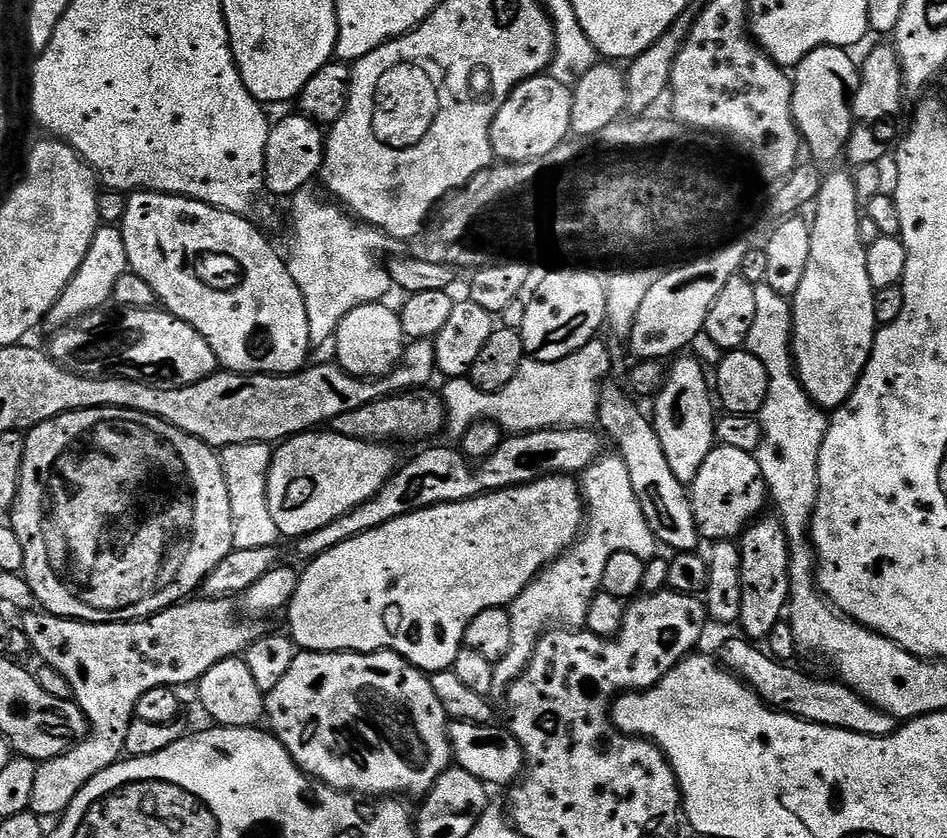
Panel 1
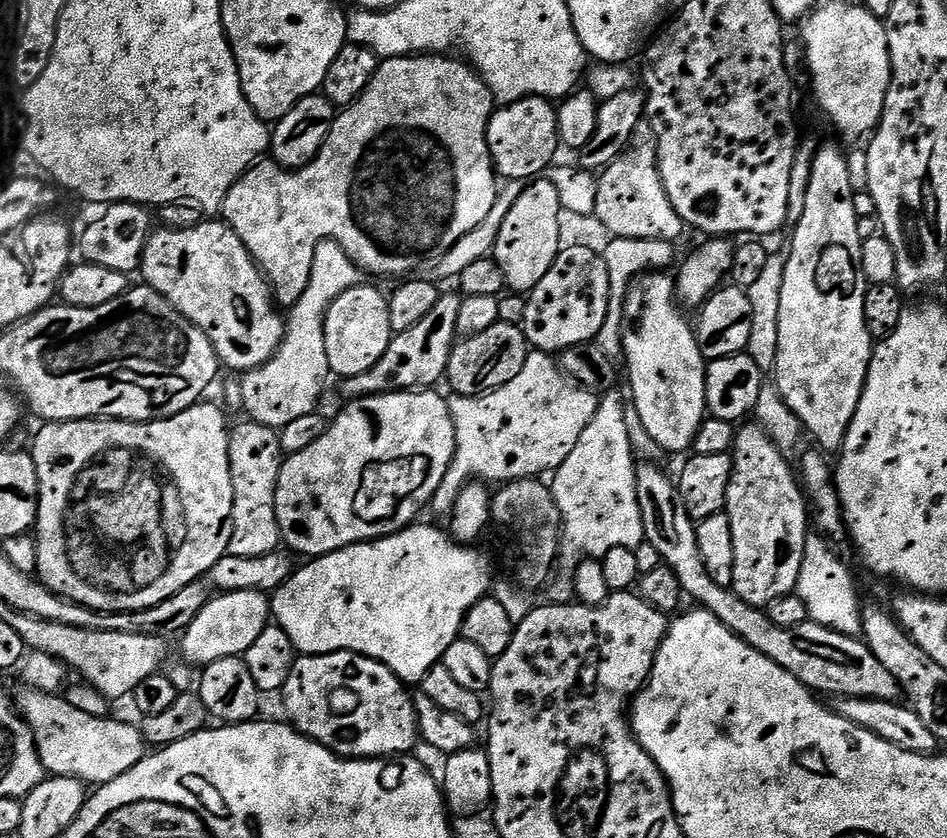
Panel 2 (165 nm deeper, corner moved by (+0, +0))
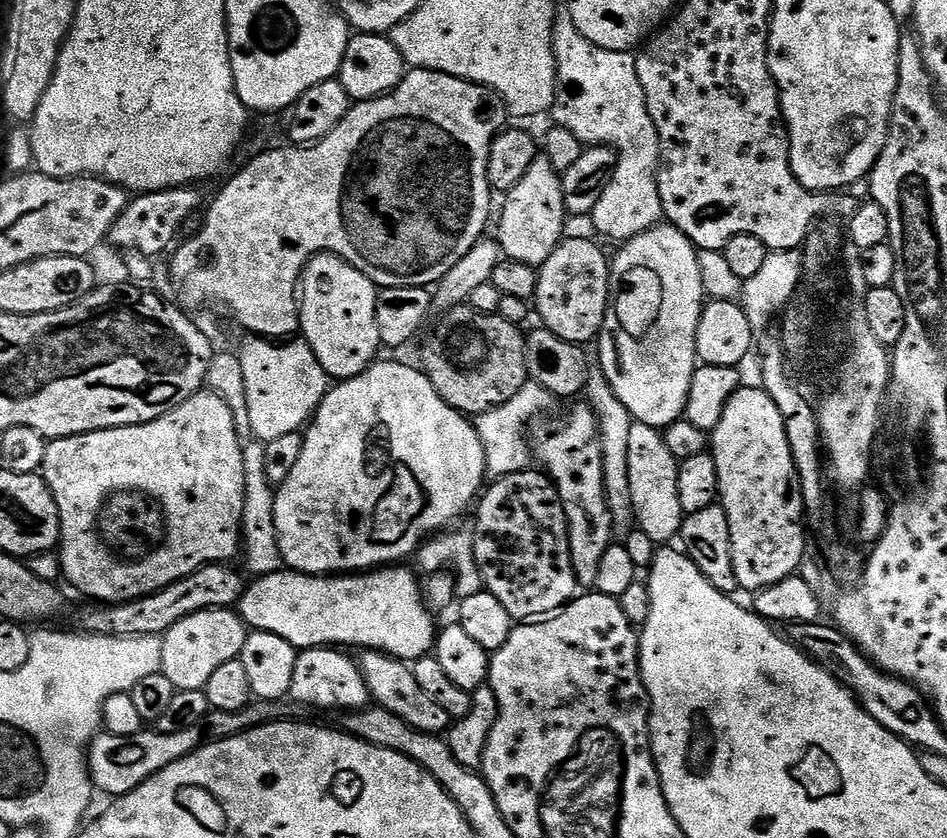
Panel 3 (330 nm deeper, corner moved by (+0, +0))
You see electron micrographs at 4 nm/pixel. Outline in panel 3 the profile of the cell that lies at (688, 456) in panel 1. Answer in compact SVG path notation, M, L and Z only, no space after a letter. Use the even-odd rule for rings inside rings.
M667 222L646 230L642 234L638 234L633 240L623 241L619 245L619 248L620 253L617 254L616 260L614 256L610 264L611 275L615 277L614 295L611 297L608 309L604 315L604 321L600 327L600 335L598 337L602 370L605 371L606 382L610 382L610 386L614 390L618 402L622 402L622 406L626 406L626 410L632 415L633 421L645 423L646 426L663 430L684 416L684 408L688 405L688 395L690 394L690 382L698 367L696 331L698 330L698 322L700 321L701 314L704 312L706 303L704 287L702 286L702 274L698 274L698 249L691 240L686 238L686 234L682 234Z

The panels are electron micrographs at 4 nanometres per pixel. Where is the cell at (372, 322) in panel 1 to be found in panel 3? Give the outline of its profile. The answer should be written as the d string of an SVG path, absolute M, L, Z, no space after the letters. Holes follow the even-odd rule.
M331 252L312 257L304 268L298 285L300 332L333 381L362 375L377 359L376 351L382 348L376 321L377 295L376 285L366 274Z

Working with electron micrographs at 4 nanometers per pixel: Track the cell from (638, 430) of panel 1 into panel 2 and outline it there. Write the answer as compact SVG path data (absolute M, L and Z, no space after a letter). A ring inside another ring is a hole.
M640 462L636 465L638 506L642 510L644 539L647 544L654 546L654 550L658 550L661 561L667 564L670 570L674 570L674 574L678 574L678 582L689 601L696 600L692 602L705 608L710 614L714 614L714 618L718 618L718 622L722 622L722 626L726 626L726 630L730 630L730 634L742 638L742 642L746 642L746 646L754 646L754 650L758 650L758 654L766 654L766 658L770 658L770 662L778 662L778 666L782 666L782 670L790 670L790 674L794 674L794 678L801 680L807 688L817 694L829 692L832 698L853 696L854 698L874 698L875 700L899 701L901 699L902 693L894 674L890 674L890 670L886 670L886 666L882 666L882 662L878 662L878 658L874 658L874 654L863 639L838 634L826 626L811 622L797 628L777 626L775 622L770 622L765 609L750 606L750 602L742 602L742 598L738 598L738 594L731 588L718 586L718 582L714 582L714 578L710 578L710 574L706 570L706 562L702 562L702 554L698 551L697 521L693 520L691 514L686 510L680 497L677 481L673 477L671 480L659 467L661 465L656 462Z

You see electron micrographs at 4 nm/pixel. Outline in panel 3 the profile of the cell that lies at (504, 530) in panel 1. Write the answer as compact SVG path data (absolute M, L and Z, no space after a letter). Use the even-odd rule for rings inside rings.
M408 566L327 576L281 570L253 579L245 587L238 611L249 629L278 634L297 650L339 646L344 650L384 652L397 660L415 662L433 651L438 624L432 621L433 613L424 603L417 573L404 567Z

